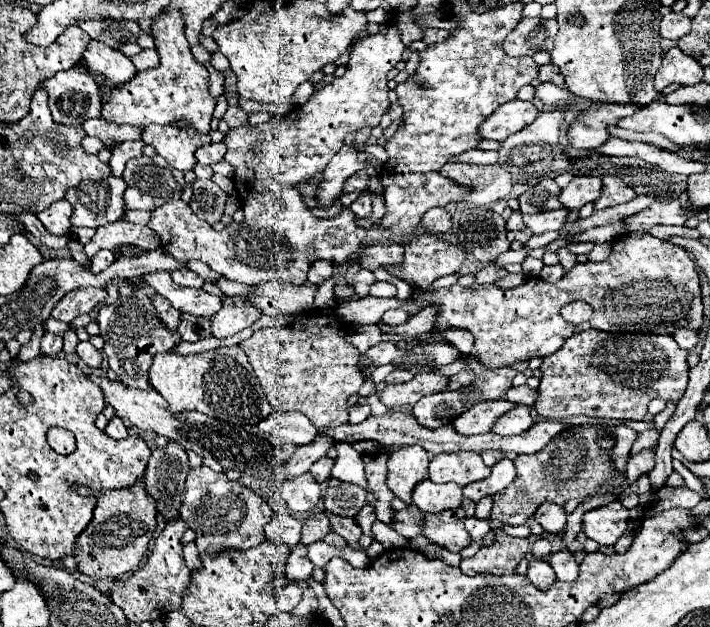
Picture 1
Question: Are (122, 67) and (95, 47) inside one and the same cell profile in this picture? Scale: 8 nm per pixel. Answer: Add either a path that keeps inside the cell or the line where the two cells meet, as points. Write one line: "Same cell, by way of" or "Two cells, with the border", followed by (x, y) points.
Same cell, by way of (112, 58)

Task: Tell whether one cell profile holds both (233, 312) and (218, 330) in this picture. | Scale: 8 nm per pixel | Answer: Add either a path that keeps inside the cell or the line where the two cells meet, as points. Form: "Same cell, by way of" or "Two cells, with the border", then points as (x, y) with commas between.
Same cell, by way of (225, 321)

